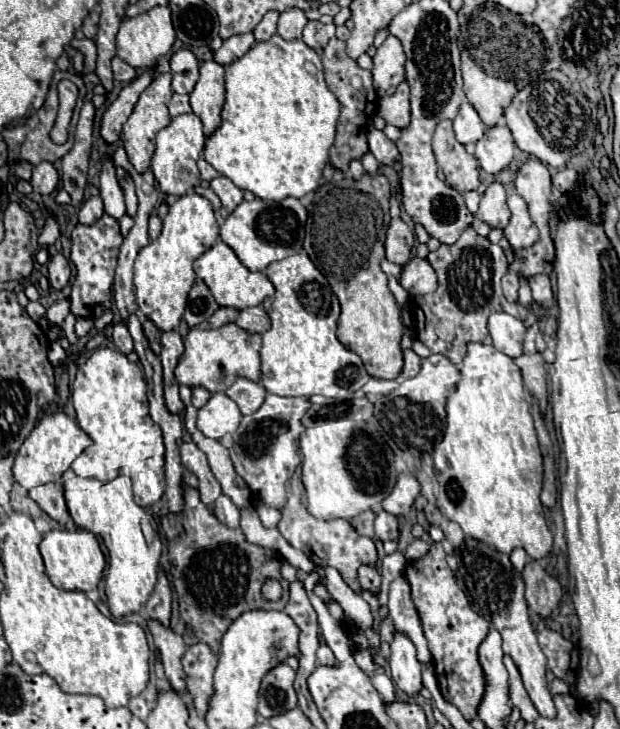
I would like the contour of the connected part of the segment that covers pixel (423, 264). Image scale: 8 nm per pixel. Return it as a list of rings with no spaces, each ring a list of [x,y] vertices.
[[[417,256],[409,264],[403,266],[399,282],[409,292],[411,298],[425,296],[437,290],[437,276],[435,276],[433,266],[427,260],[421,260]]]

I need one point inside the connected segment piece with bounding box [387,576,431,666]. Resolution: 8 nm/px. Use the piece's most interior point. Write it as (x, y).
(405, 619)

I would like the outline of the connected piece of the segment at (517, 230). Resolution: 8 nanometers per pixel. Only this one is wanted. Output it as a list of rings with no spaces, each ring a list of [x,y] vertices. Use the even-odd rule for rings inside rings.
[[[511,194],[507,198],[507,204],[511,210],[511,220],[509,220],[509,226],[505,228],[505,238],[509,240],[511,248],[523,250],[533,246],[539,240],[539,230],[527,212],[525,200],[519,194]]]

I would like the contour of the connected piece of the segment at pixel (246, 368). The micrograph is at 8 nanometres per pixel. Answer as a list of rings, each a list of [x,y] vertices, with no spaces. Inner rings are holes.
[[[225,324],[217,330],[191,328],[189,334],[185,336],[185,352],[175,368],[175,378],[179,384],[185,384],[189,388],[201,386],[207,388],[211,394],[225,392],[239,376],[259,380],[261,374],[259,350],[261,336],[241,330],[237,324]]]

